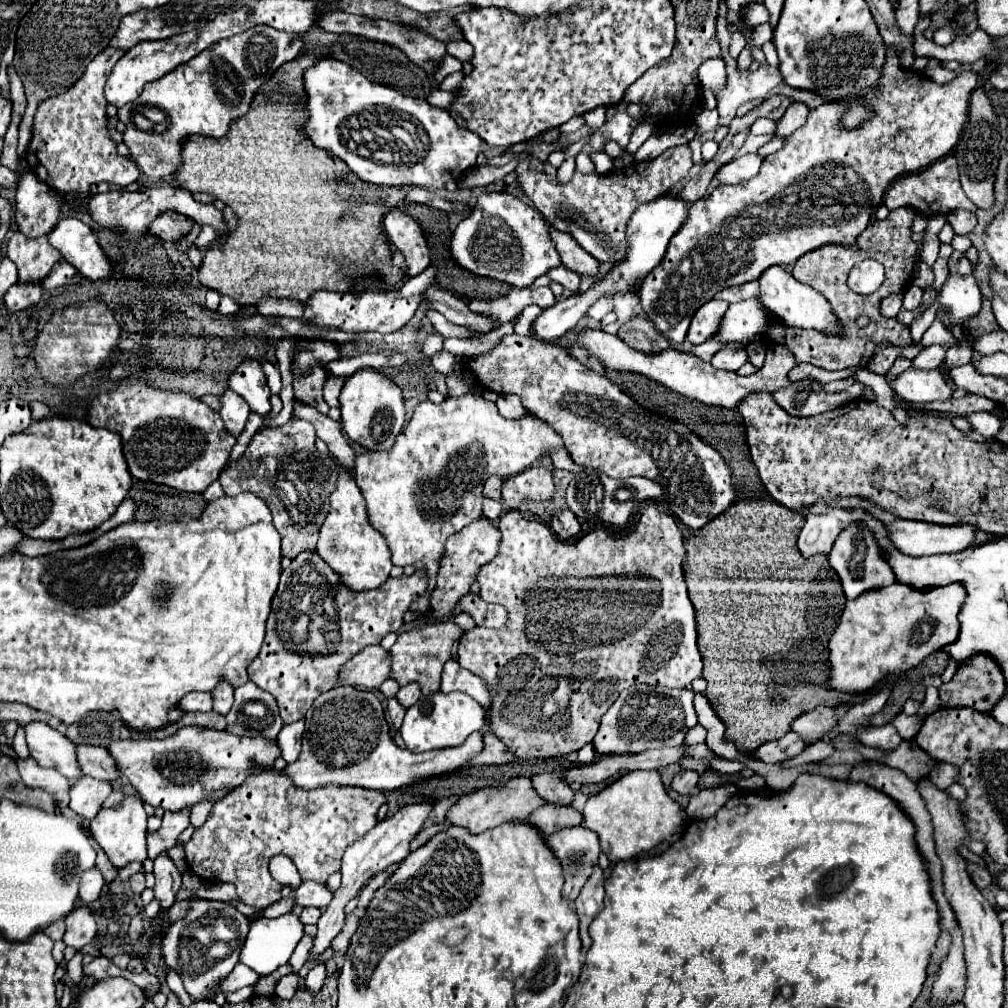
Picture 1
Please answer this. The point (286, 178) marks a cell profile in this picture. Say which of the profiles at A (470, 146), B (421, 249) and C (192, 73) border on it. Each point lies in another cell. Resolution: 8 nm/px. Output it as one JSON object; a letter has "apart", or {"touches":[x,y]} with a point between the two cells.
{"A":{"touches":[326,149]},"B":{"touches":[385,234]},"C":{"touches":[233,120]}}

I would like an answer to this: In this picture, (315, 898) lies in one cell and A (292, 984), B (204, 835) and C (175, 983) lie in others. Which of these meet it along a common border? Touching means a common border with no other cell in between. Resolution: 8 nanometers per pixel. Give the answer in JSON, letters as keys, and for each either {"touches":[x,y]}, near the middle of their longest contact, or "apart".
{"A":"apart","B":{"touches":[314,880]},"C":"apart"}

